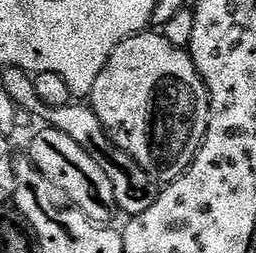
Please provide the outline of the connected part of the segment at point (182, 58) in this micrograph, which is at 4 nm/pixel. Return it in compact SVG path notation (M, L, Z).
M149 29L117 46L107 65L103 65L103 73L99 73L95 89L87 99L99 121L103 121L103 129L107 129L111 141L115 141L115 145L119 145L119 149L130 155L146 173L165 185L174 183L193 164L207 133L209 90L195 69L192 57L186 48L171 45L164 34Z

